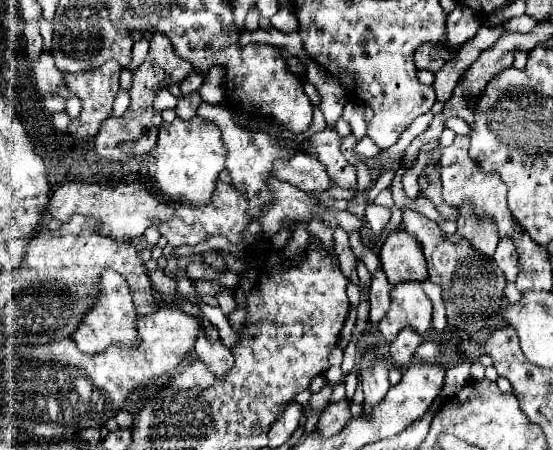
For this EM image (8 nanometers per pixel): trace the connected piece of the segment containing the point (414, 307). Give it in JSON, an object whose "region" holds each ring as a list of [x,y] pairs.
{"region":[[[404,282],[392,288],[392,304],[378,324],[378,332],[386,342],[396,340],[404,326],[412,326],[424,334],[432,322],[432,302],[418,282]]]}

